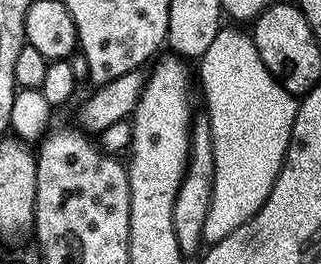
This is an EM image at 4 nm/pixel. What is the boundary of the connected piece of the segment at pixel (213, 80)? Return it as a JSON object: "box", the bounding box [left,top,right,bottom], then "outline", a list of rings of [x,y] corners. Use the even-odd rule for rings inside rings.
{"box":[198,27,298,245],"outline":[[[220,27],[198,66],[214,156],[213,199],[203,239],[215,245],[264,206],[283,167],[298,101],[265,68],[255,42],[244,29]]]}

